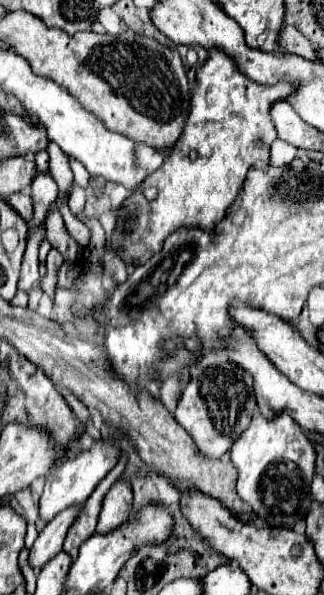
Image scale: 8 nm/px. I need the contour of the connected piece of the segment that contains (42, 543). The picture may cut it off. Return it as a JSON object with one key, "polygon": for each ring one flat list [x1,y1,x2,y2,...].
{"polygon":[[73,505,67,507,65,511,57,513,39,533,31,553,29,553,29,561,33,569,41,569,47,561,51,561,57,553,61,553,63,549,63,541,65,535,69,531,69,527,77,521,77,511,81,509,81,505]]}

